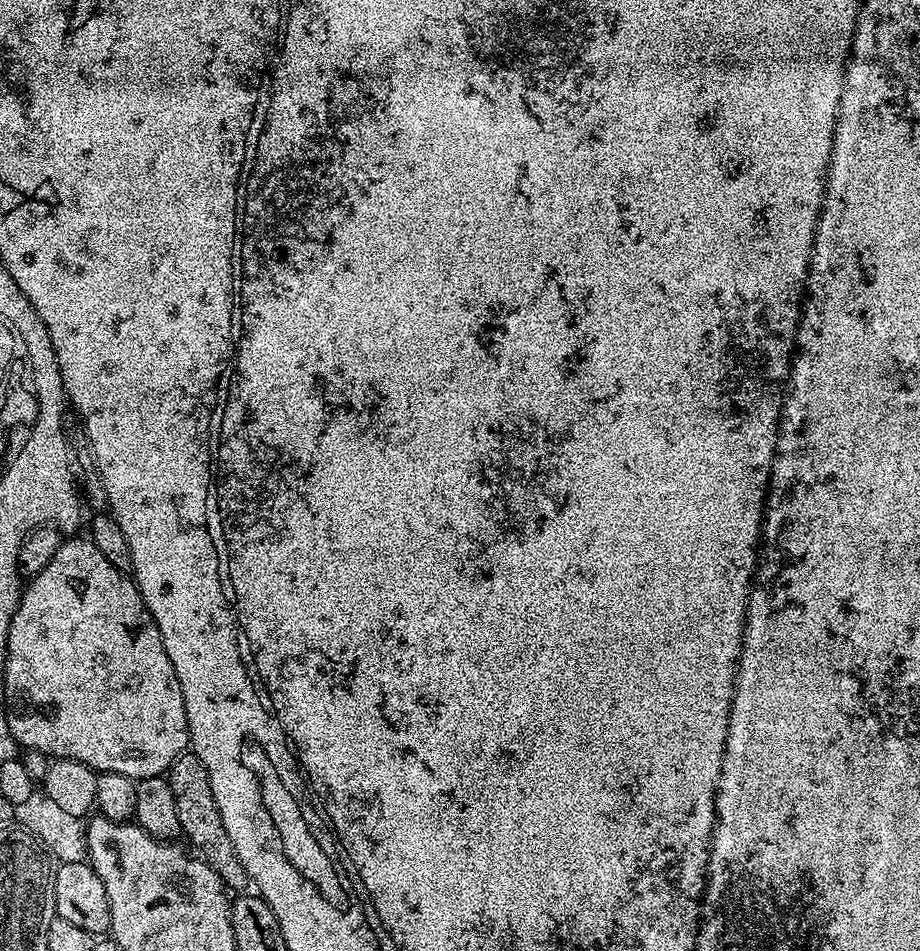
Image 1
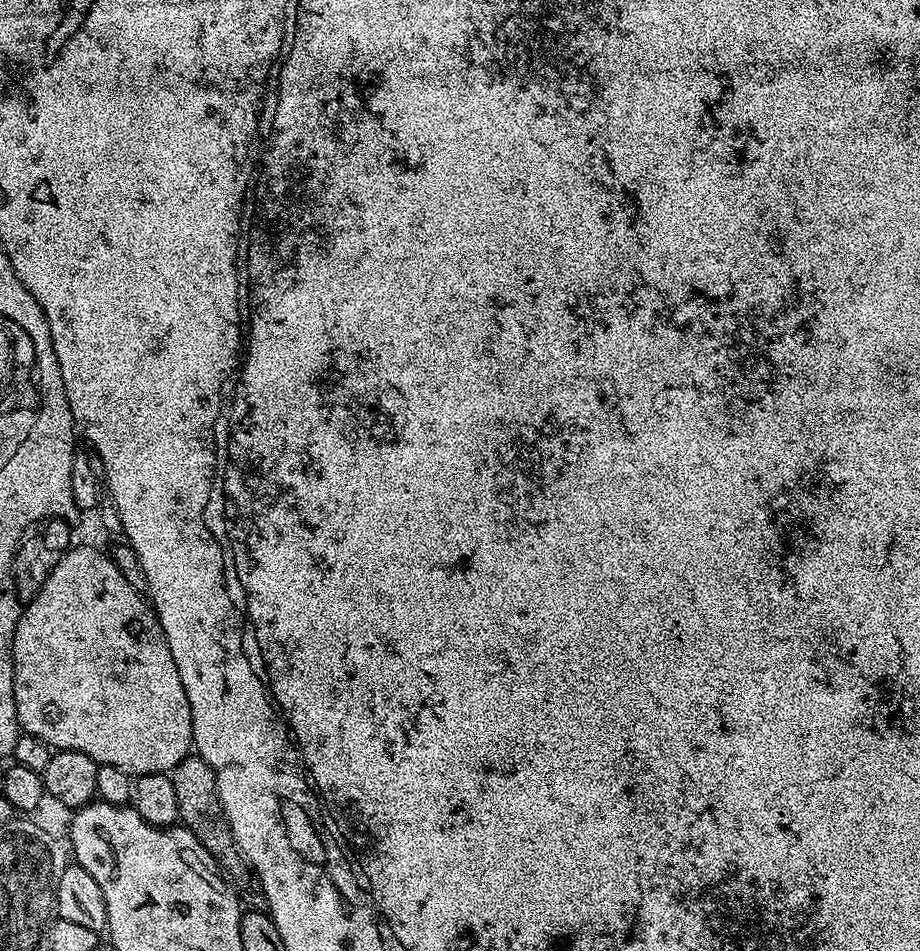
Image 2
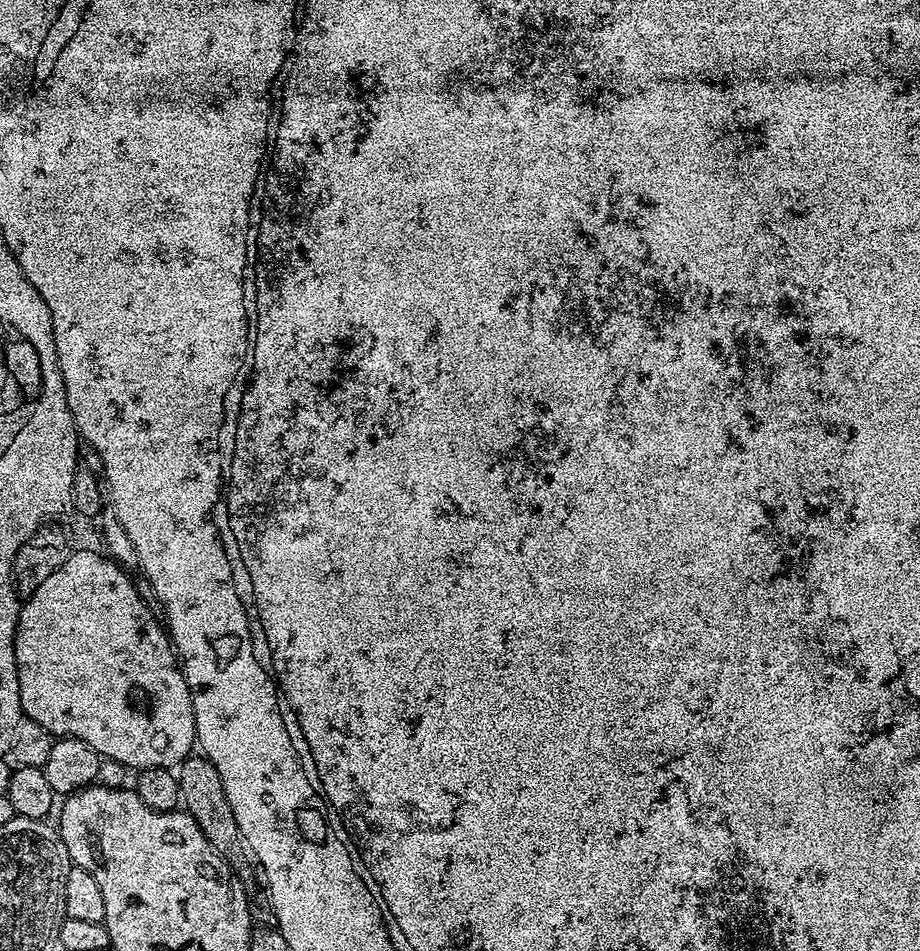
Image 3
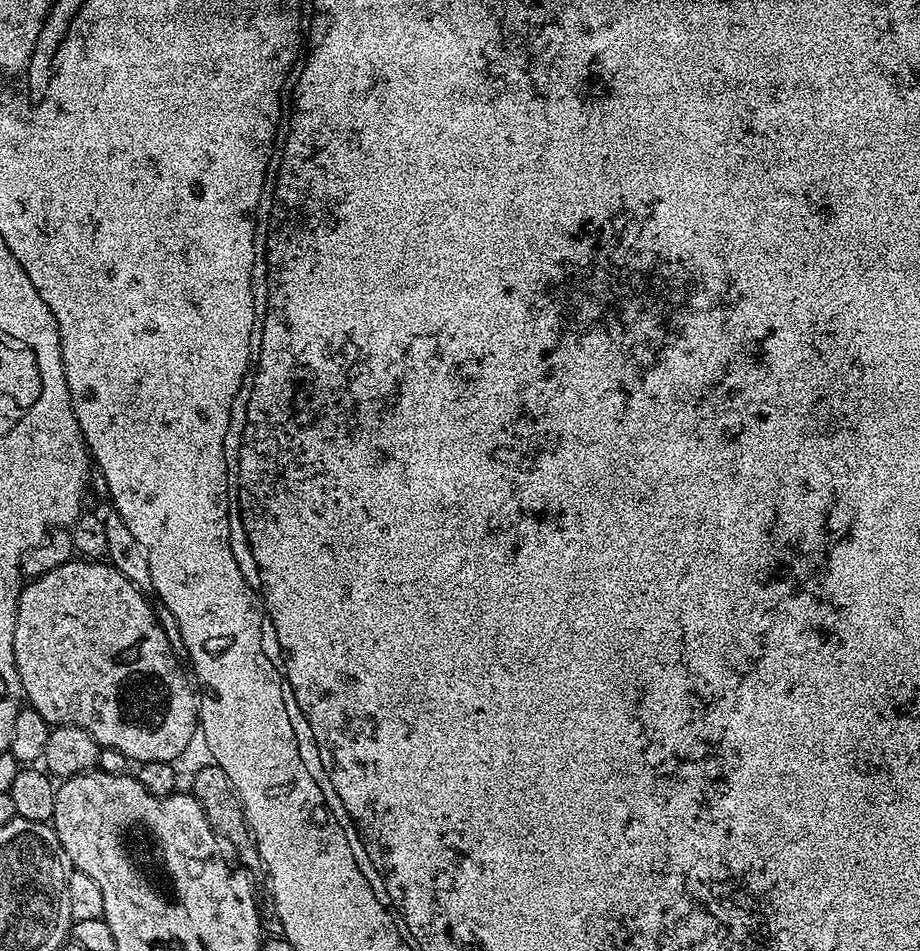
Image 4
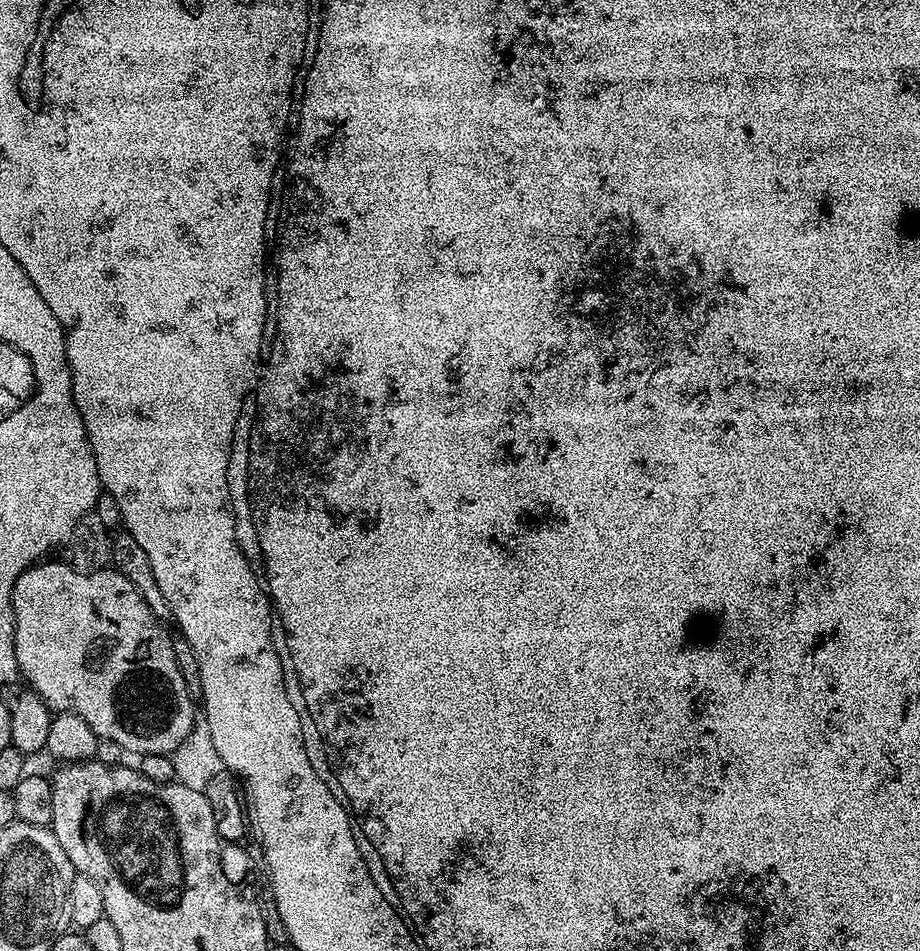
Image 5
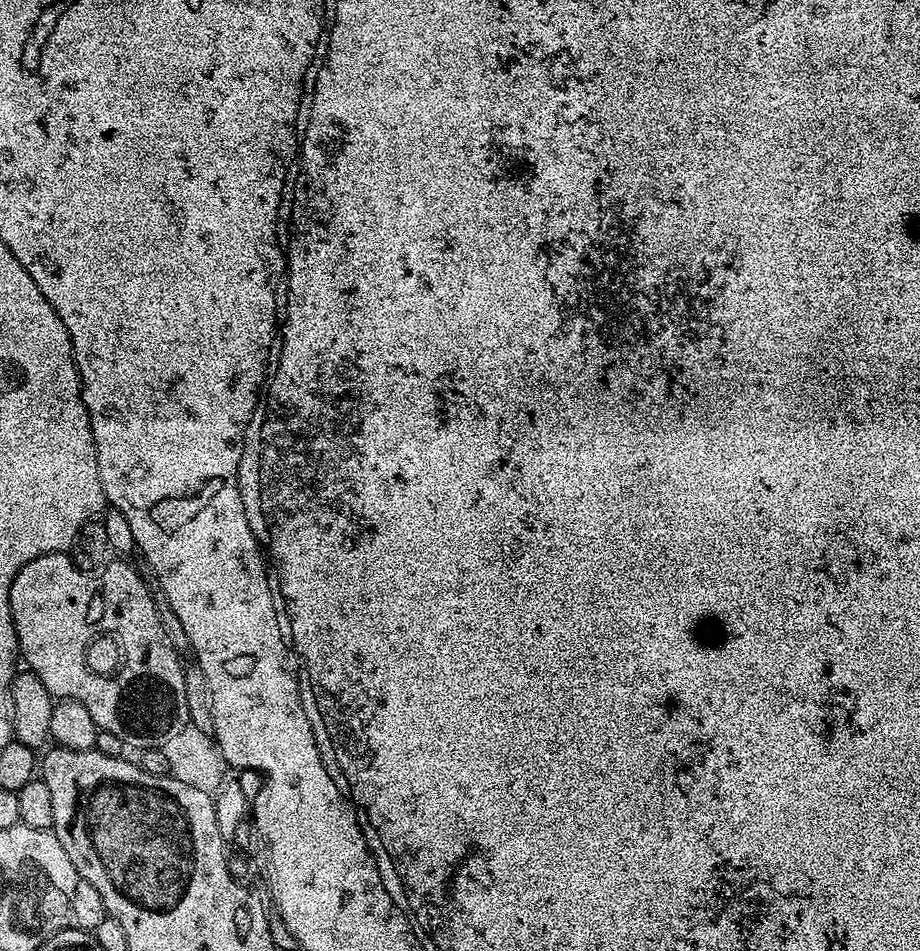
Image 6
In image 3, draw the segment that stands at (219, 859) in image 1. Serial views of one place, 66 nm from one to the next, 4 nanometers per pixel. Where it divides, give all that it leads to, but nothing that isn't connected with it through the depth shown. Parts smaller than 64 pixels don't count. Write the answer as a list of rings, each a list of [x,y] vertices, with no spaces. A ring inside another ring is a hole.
[[[192,754],[179,765],[178,779],[180,804],[183,811],[188,812],[194,818],[194,822],[198,822],[198,826],[202,830],[202,834],[206,834],[210,846],[214,846],[216,853],[224,859],[229,869],[238,877],[239,883],[244,886],[252,886],[248,884],[258,880],[258,872],[250,859],[244,835],[238,830],[238,822],[234,822],[234,810],[230,810],[228,795],[226,790],[222,790],[222,778],[218,776],[218,770],[208,761],[207,756]]]

